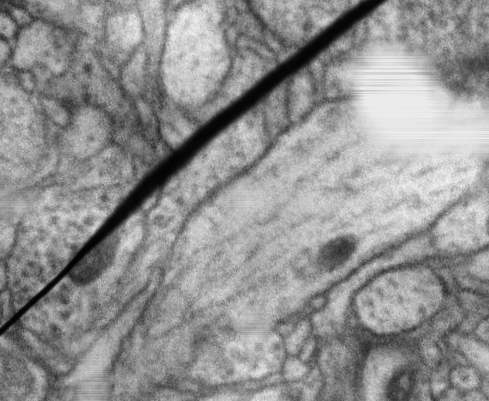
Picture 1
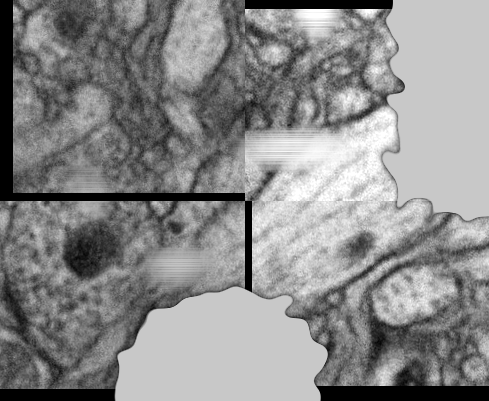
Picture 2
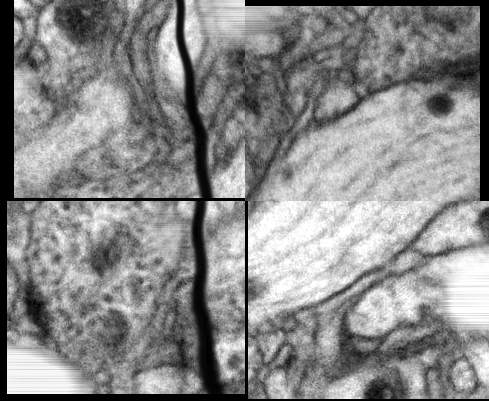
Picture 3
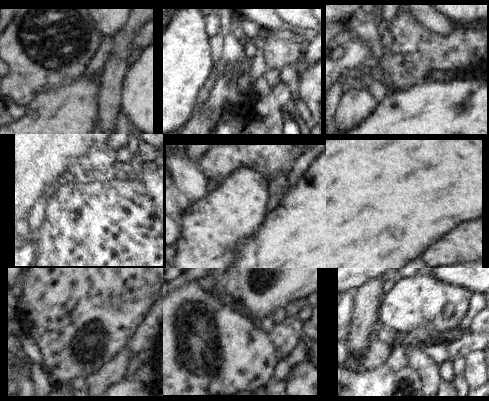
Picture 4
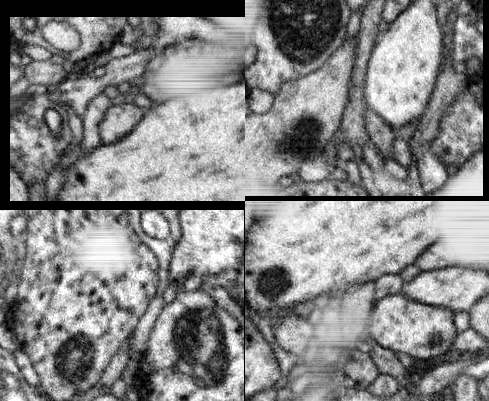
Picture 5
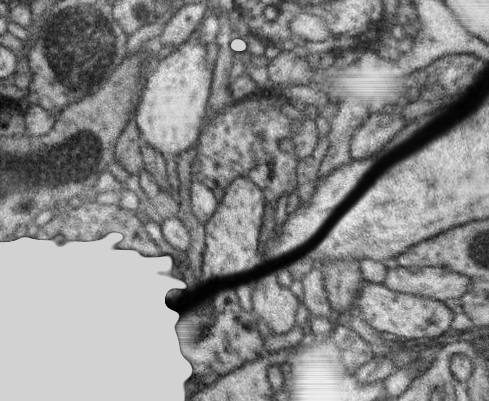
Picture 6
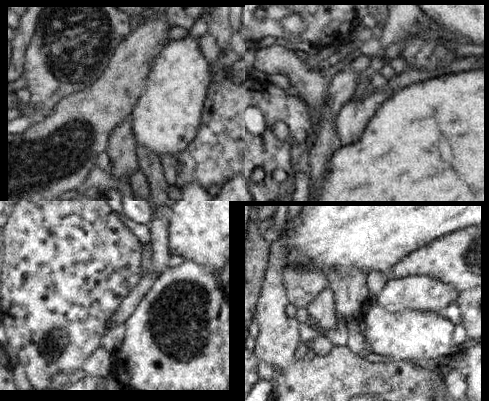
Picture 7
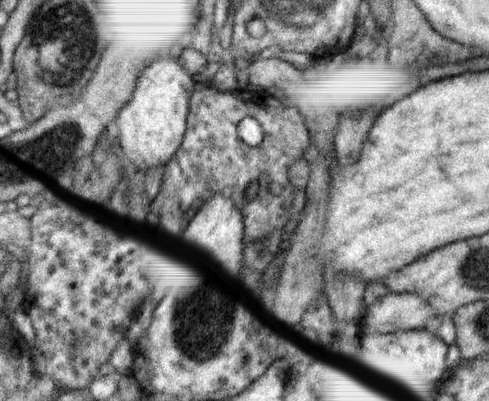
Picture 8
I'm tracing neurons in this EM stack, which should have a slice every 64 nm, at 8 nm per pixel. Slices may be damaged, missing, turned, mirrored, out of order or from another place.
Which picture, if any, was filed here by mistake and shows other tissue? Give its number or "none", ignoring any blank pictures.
none

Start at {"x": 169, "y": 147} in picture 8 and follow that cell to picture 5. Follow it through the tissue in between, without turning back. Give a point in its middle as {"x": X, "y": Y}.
{"x": 402, "y": 70}

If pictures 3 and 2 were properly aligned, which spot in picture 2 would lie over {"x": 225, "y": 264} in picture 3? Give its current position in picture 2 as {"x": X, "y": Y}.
{"x": 239, "y": 253}

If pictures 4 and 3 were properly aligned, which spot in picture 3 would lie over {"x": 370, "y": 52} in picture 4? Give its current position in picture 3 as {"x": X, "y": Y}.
{"x": 353, "y": 53}

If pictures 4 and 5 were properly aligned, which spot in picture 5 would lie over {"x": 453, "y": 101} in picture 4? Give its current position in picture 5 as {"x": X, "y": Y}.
{"x": 219, "y": 109}

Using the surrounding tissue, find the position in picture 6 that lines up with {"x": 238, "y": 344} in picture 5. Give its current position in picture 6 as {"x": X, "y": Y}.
{"x": 227, "y": 306}

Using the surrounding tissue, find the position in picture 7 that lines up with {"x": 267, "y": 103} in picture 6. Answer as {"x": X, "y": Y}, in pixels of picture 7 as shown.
{"x": 259, "y": 90}

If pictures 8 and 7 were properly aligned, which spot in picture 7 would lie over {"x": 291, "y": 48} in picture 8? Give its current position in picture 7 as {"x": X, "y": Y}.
{"x": 295, "y": 37}

